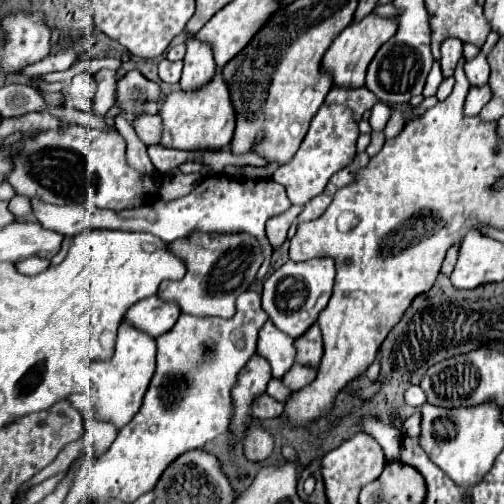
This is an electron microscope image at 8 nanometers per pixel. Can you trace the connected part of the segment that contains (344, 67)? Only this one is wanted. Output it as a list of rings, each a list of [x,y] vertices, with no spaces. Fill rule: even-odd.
[[[371,12],[363,20],[351,22],[339,36],[335,36],[329,50],[325,52],[323,70],[333,76],[335,86],[343,86],[343,88],[363,86],[365,84],[365,72],[367,72],[367,66],[369,66],[371,58],[381,48],[381,44],[385,44],[395,32],[397,32],[395,16],[383,18],[383,16],[375,14],[375,12]]]

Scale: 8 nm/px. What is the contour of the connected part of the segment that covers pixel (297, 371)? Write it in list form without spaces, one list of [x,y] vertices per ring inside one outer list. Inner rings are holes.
[[[295,364],[291,368],[291,372],[287,372],[287,376],[283,378],[283,384],[291,390],[301,390],[301,388],[309,386],[315,378],[317,378],[317,368]]]

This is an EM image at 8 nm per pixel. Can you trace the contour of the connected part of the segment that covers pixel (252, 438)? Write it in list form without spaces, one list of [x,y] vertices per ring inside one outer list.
[[[251,424],[243,440],[243,454],[249,462],[263,462],[273,452],[273,436],[259,424]]]

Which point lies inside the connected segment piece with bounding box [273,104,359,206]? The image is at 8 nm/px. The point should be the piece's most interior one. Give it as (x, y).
(329, 145)

